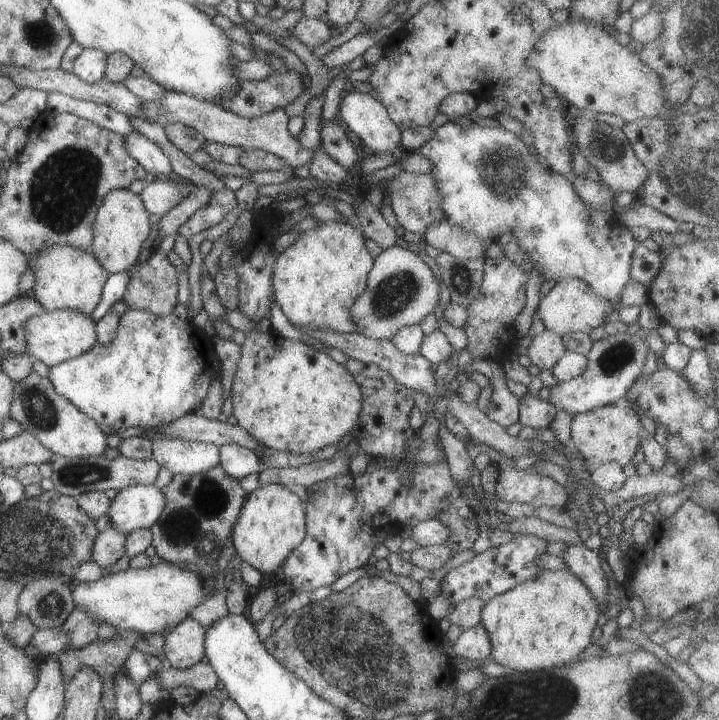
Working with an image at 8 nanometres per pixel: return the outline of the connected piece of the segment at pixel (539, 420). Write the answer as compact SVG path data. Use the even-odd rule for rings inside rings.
M525 393L518 399L519 424L533 429L544 430L555 416L556 408L537 395Z

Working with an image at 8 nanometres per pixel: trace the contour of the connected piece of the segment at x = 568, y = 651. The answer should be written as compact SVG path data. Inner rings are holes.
M541 569L532 577L513 588L491 597L481 609L480 623L487 631L493 662L513 672L538 671L565 665L573 658L578 660L582 650L591 642L591 632L597 625L600 608L589 589L571 571Z

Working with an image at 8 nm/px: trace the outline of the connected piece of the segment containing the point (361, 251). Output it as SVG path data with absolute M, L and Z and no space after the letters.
M314 219L313 226L314 228L299 233L294 243L275 257L271 273L272 296L294 328L320 328L338 333L356 332L348 312L356 296L363 292L366 276L374 261L365 249L364 235L343 221L322 222Z

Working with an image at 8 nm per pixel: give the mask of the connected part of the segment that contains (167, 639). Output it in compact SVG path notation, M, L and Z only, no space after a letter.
M191 617L182 620L164 636L163 654L166 665L186 669L204 655L205 628Z

